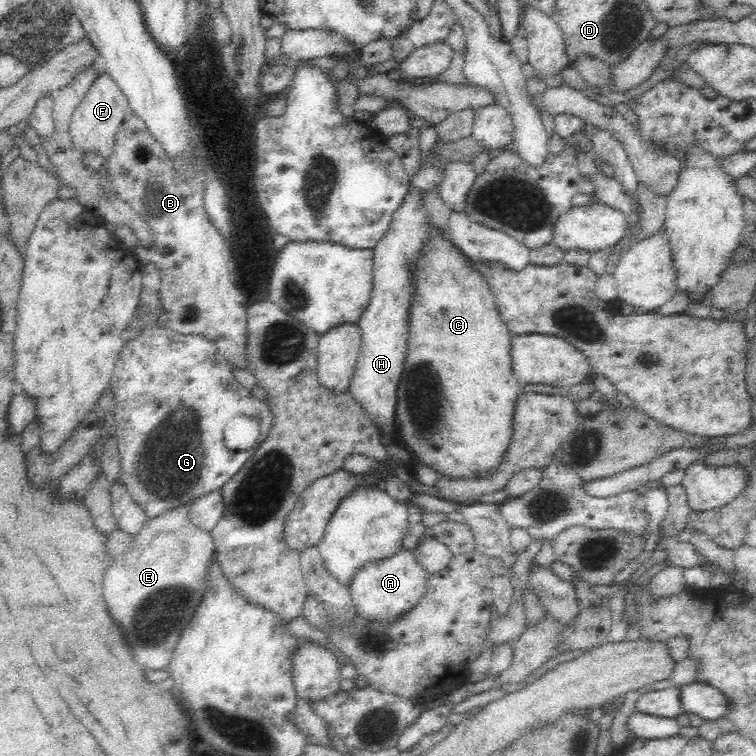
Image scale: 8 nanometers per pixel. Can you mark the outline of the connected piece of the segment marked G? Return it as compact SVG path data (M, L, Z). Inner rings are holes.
M166 326L144 329L136 338L124 343L114 367L110 387L112 393L114 393L114 401L116 401L116 406L114 406L115 438L117 439L117 449L121 462L121 482L126 485L128 493L130 493L134 502L138 503L138 506L142 508L148 519L156 518L159 514L176 508L176 506L191 504L194 499L221 489L248 462L248 459L253 456L255 450L262 443L266 442L266 438L268 438L270 429L272 428L273 414L270 408L268 408L265 399L252 396L252 392L248 391L246 387L237 381L231 364L218 352L218 347L214 342L201 334L180 334ZM238 415L248 416L259 421L261 435L258 438L258 442L248 450L228 450L225 445L225 439L222 434L225 424L230 418Z

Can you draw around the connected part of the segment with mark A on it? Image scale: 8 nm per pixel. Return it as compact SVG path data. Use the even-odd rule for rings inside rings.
M400 548L398 553L383 560L372 560L364 564L350 580L346 588L350 591L354 606L359 614L374 622L392 622L402 612L416 606L426 592L429 573L419 565L413 549Z

